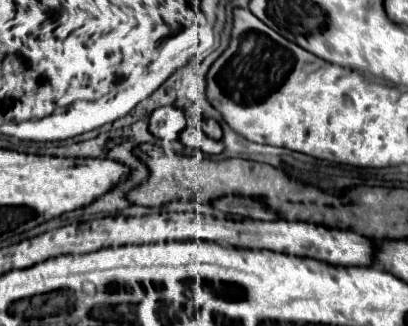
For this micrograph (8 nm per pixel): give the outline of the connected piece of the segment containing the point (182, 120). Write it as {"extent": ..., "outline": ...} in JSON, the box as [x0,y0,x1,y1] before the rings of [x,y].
{"extent":[150,105,186,141],"outline":[[[168,105],[168,107],[158,107],[150,115],[150,133],[164,139],[172,141],[180,137],[180,131],[186,127],[186,115],[182,109]]]}

